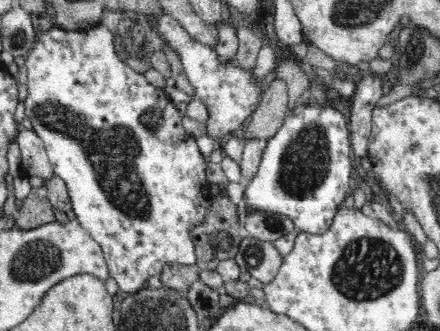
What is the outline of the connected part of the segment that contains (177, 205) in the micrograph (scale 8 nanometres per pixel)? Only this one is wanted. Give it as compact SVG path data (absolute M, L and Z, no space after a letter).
M94 25L88 31L67 31L57 27L37 34L34 48L25 55L25 67L28 78L28 95L24 99L24 113L31 123L31 129L42 139L47 159L53 167L53 173L60 176L68 186L68 196L80 225L102 246L102 252L109 269L109 275L116 280L119 288L129 292L137 290L152 275L160 277L164 264L196 264L194 242L188 235L192 223L202 221L202 215L208 207L208 179L206 179L206 161L200 153L197 140L188 134L182 126L182 118L176 111L176 105L170 102L165 90L156 88L140 74L130 68L118 57L114 46L114 37L108 27Z

